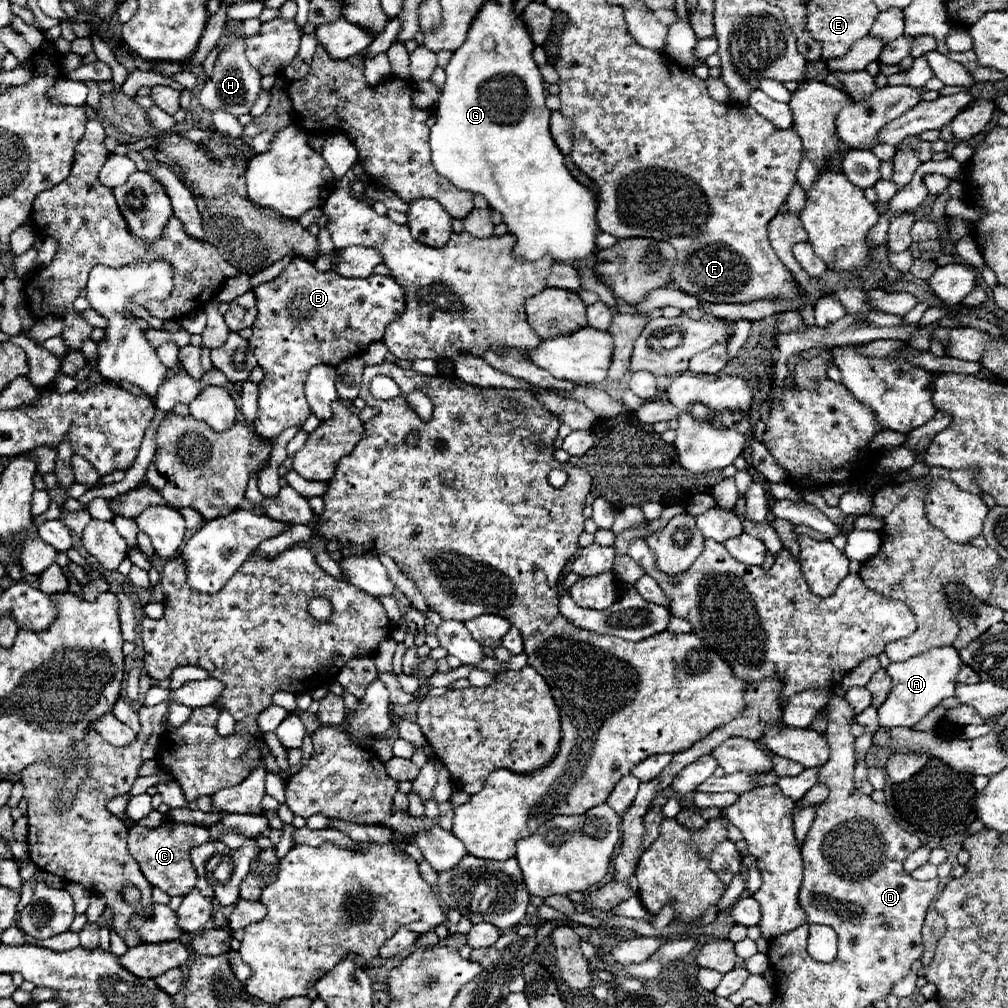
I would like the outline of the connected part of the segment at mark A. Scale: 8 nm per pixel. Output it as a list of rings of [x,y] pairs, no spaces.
[[[952,646],[932,648],[920,656],[904,660],[904,662],[890,662],[886,672],[892,678],[892,692],[888,694],[888,700],[878,708],[880,726],[912,728],[914,724],[918,724],[942,700],[954,696],[954,688],[956,688],[954,680],[956,680],[960,668],[962,668],[962,660]]]

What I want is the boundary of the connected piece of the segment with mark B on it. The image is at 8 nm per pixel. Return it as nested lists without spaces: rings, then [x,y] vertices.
[[[292,258],[274,280],[256,286],[254,294],[258,302],[258,316],[252,324],[252,338],[248,340],[248,346],[264,372],[264,380],[260,382],[258,392],[258,420],[254,428],[260,436],[266,438],[280,436],[286,428],[302,424],[312,414],[304,396],[304,380],[312,366],[338,366],[342,360],[362,354],[372,342],[382,340],[384,328],[398,320],[406,310],[404,290],[396,284],[394,278],[376,274],[368,278],[344,278],[334,270],[318,272],[314,264],[304,258]]]

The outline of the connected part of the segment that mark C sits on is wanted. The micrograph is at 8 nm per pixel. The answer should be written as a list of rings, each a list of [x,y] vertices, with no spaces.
[[[172,820],[160,824],[154,830],[146,830],[144,826],[134,824],[128,834],[128,850],[138,862],[146,880],[170,896],[186,896],[194,888],[198,874],[190,862],[190,848],[200,846],[204,842],[208,842],[208,828],[178,824]]]

